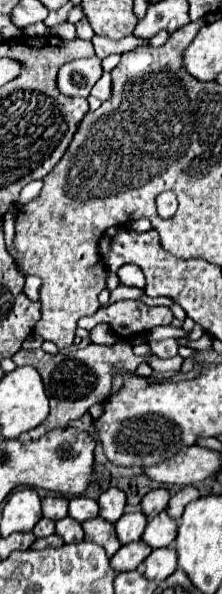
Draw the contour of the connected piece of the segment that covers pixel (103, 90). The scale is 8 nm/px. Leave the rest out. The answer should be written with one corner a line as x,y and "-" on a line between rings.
105,72
103,74
103,78
93,86
93,92
91,92
95,98
99,98
99,100
107,100
107,98
111,98
111,76

